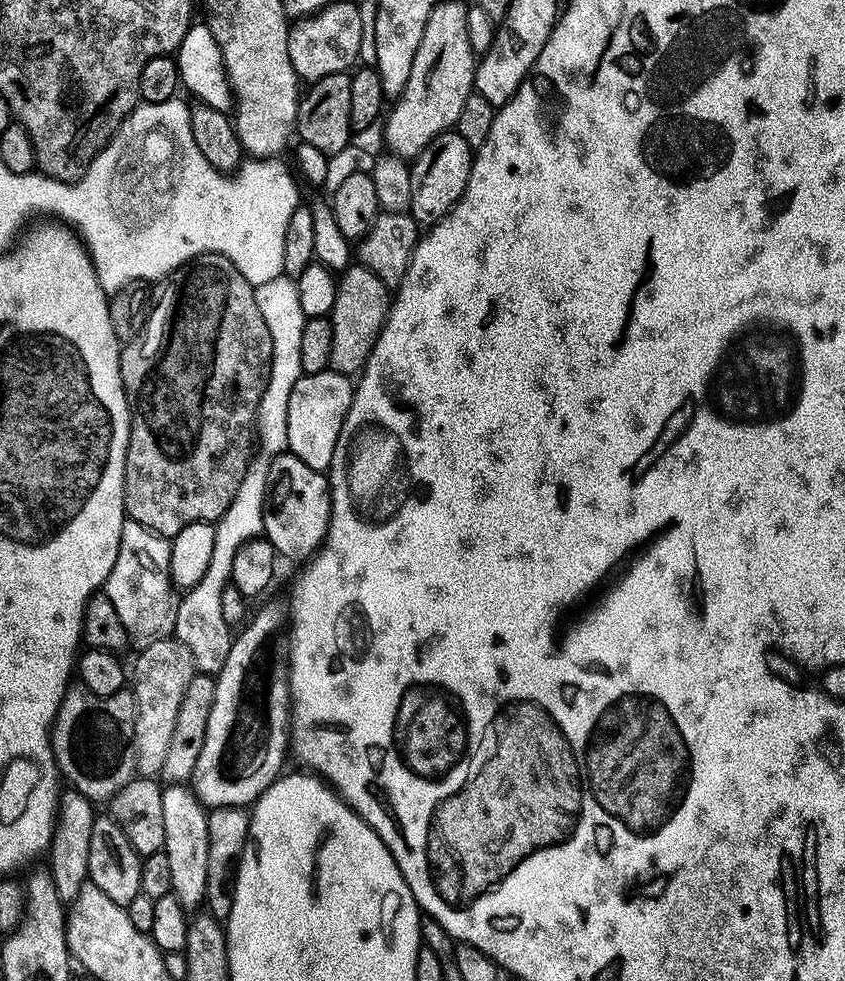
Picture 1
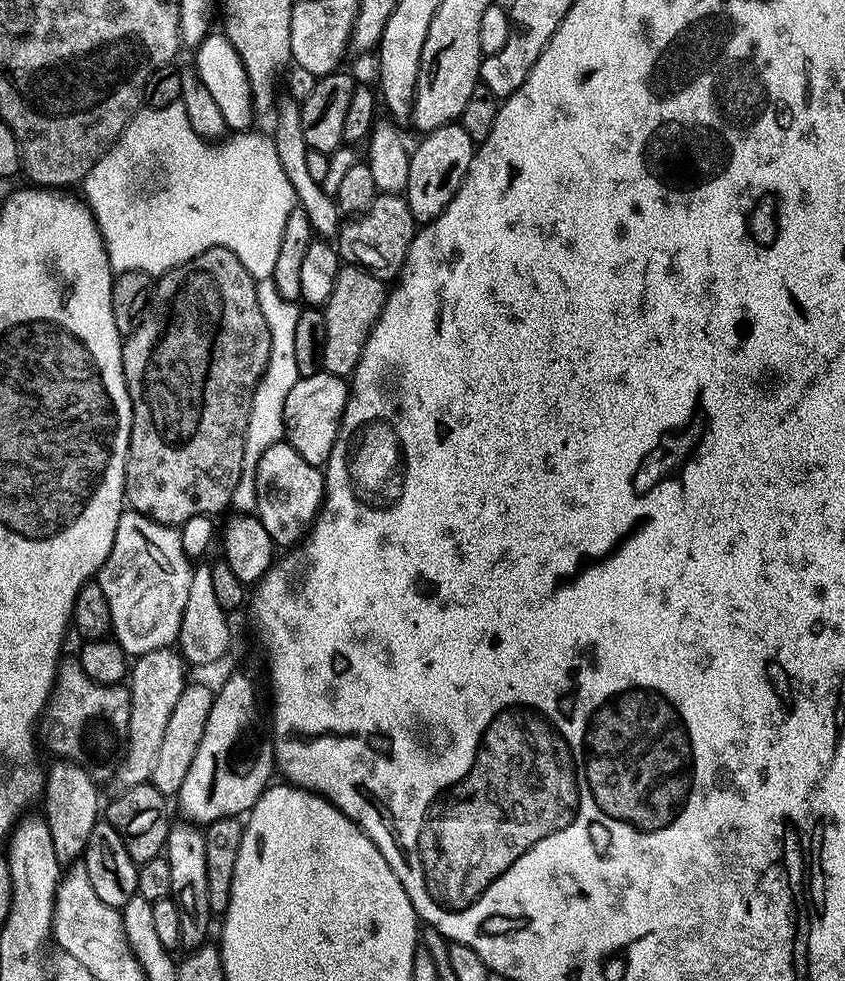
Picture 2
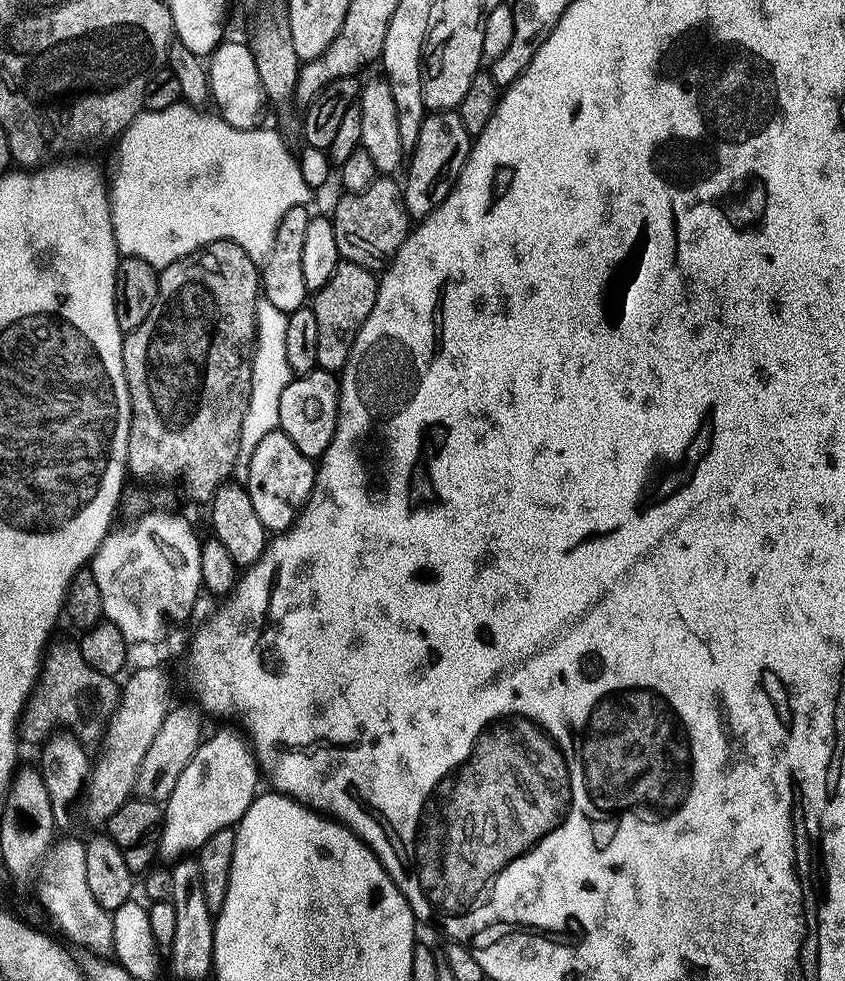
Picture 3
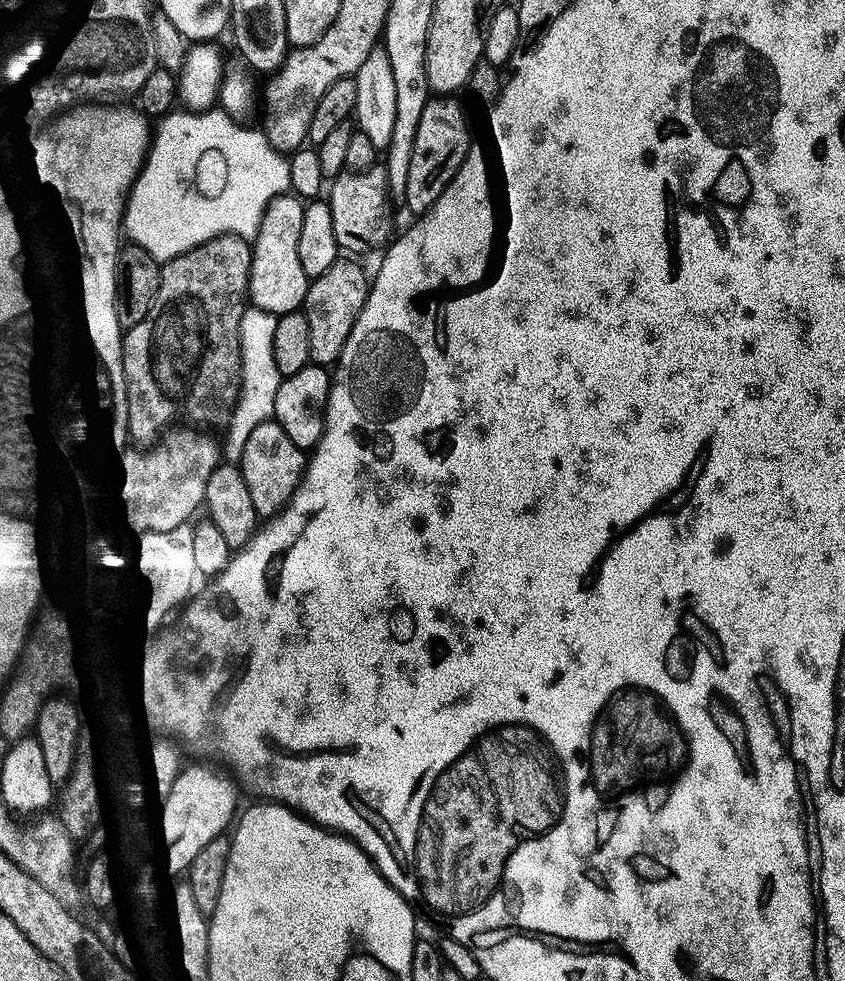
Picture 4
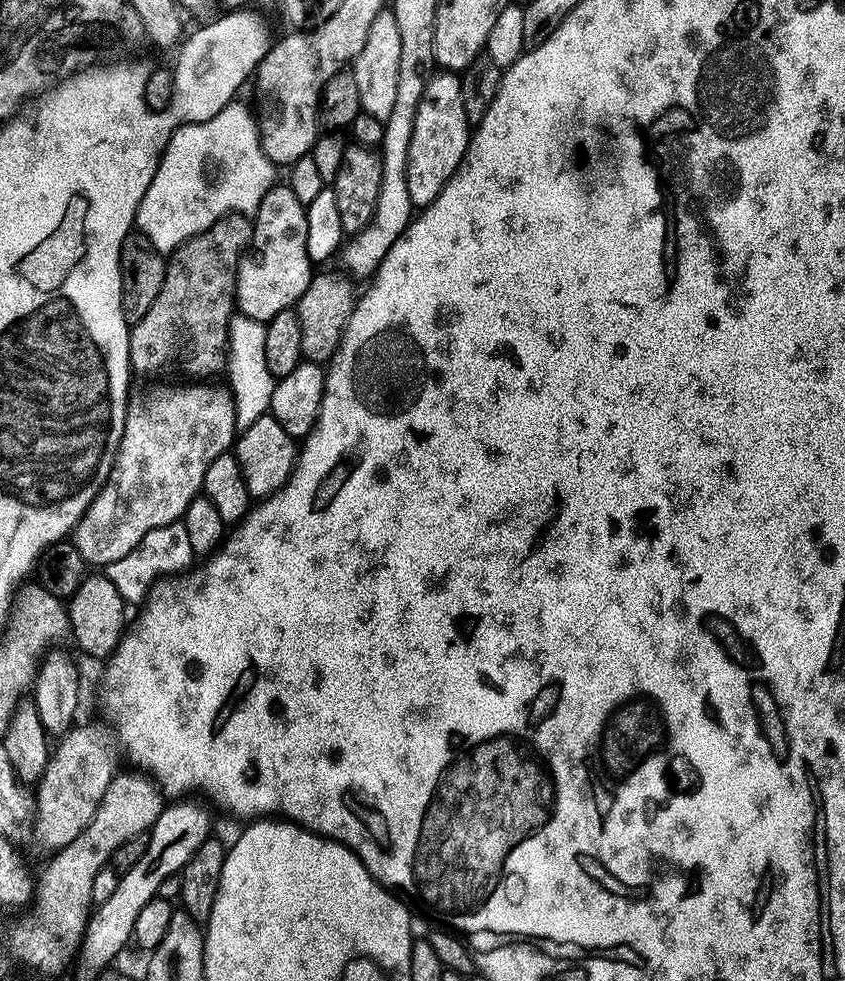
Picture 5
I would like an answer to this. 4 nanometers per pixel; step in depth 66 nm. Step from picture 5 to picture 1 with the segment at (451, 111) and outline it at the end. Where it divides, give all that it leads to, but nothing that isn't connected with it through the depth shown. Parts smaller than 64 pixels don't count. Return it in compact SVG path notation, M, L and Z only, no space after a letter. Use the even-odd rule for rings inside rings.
M454 130L443 132L416 155L410 164L410 214L417 225L431 226L440 221L462 198L470 178L474 149Z

